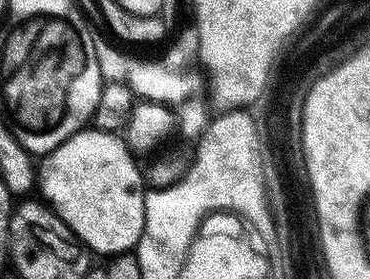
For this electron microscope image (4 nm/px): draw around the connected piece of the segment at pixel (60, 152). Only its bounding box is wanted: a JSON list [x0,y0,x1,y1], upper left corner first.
[39,129,146,257]

